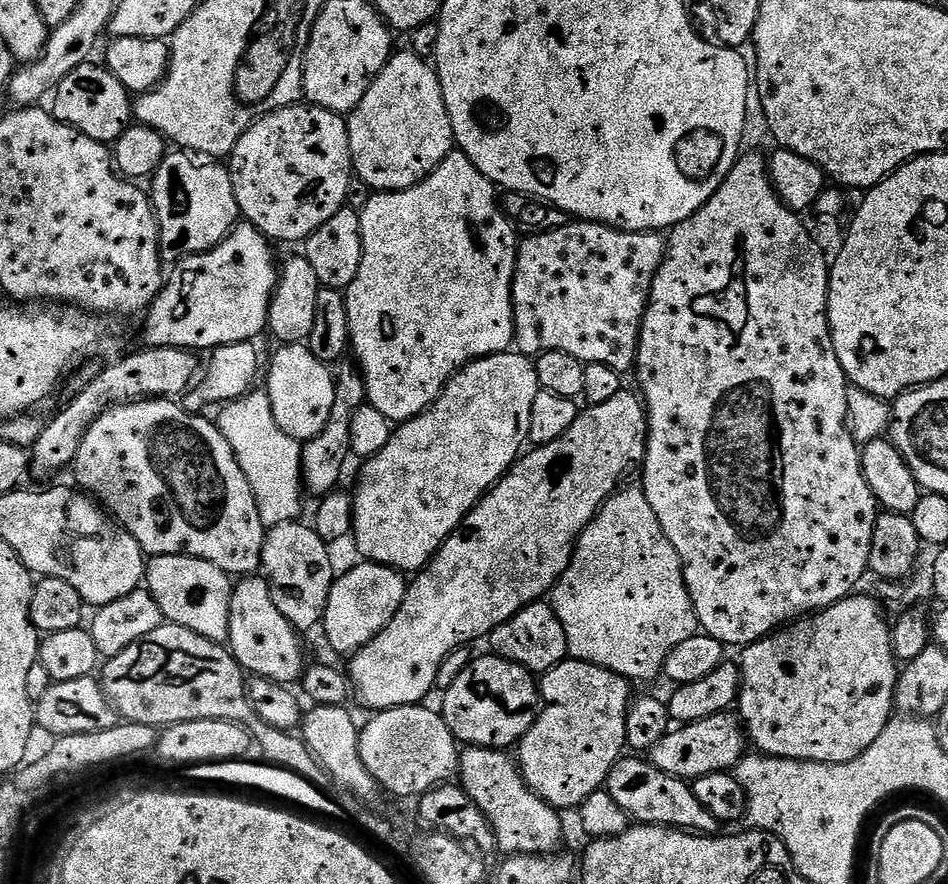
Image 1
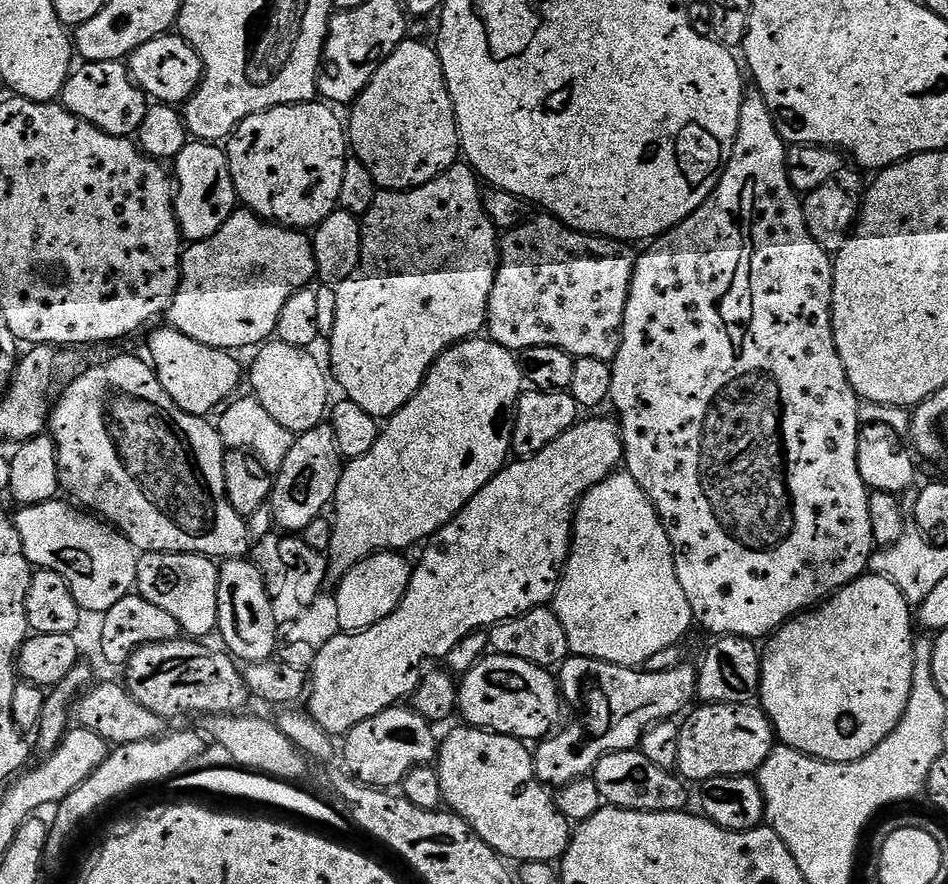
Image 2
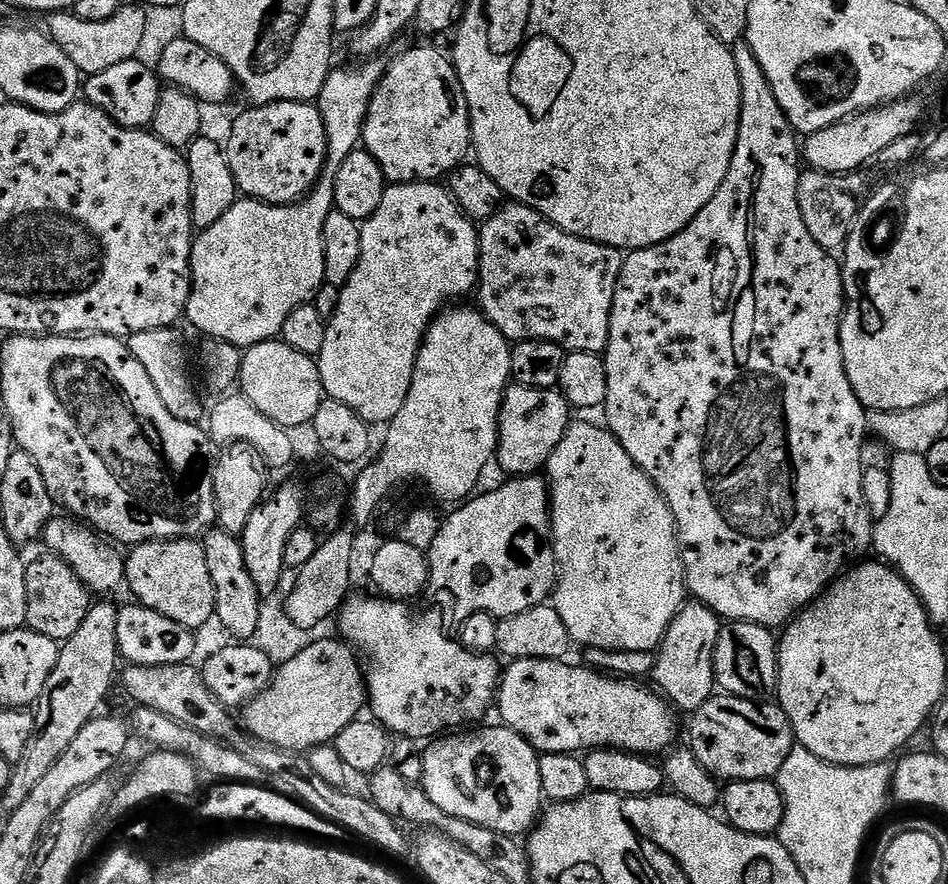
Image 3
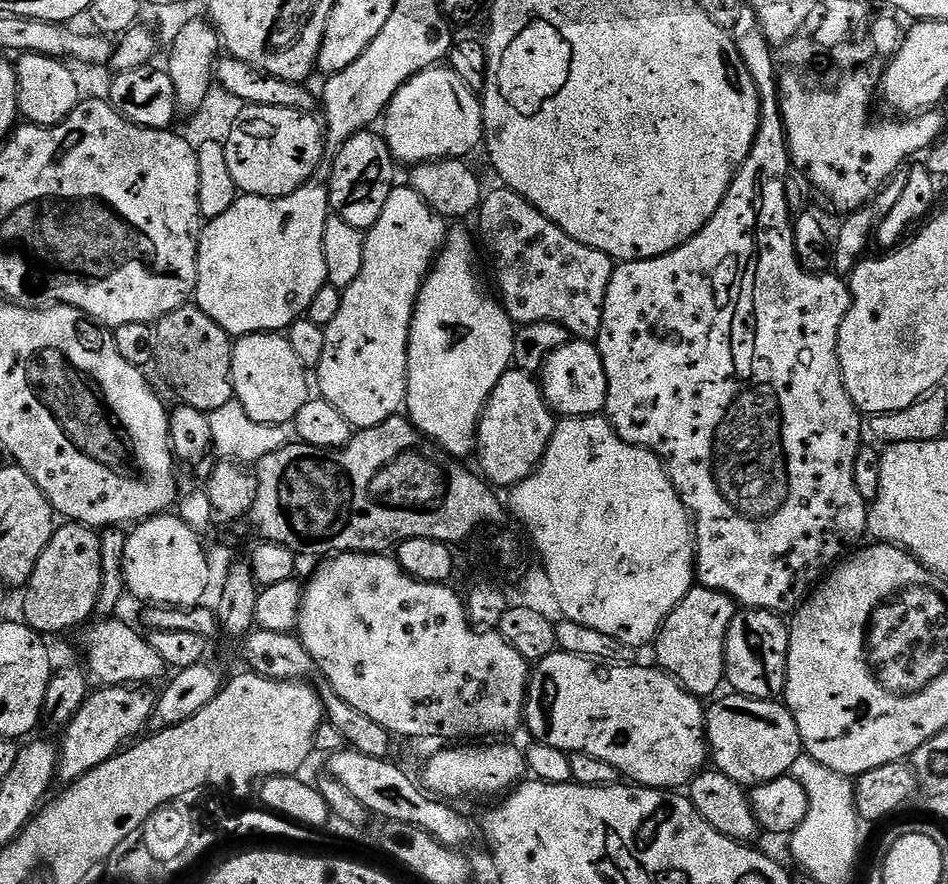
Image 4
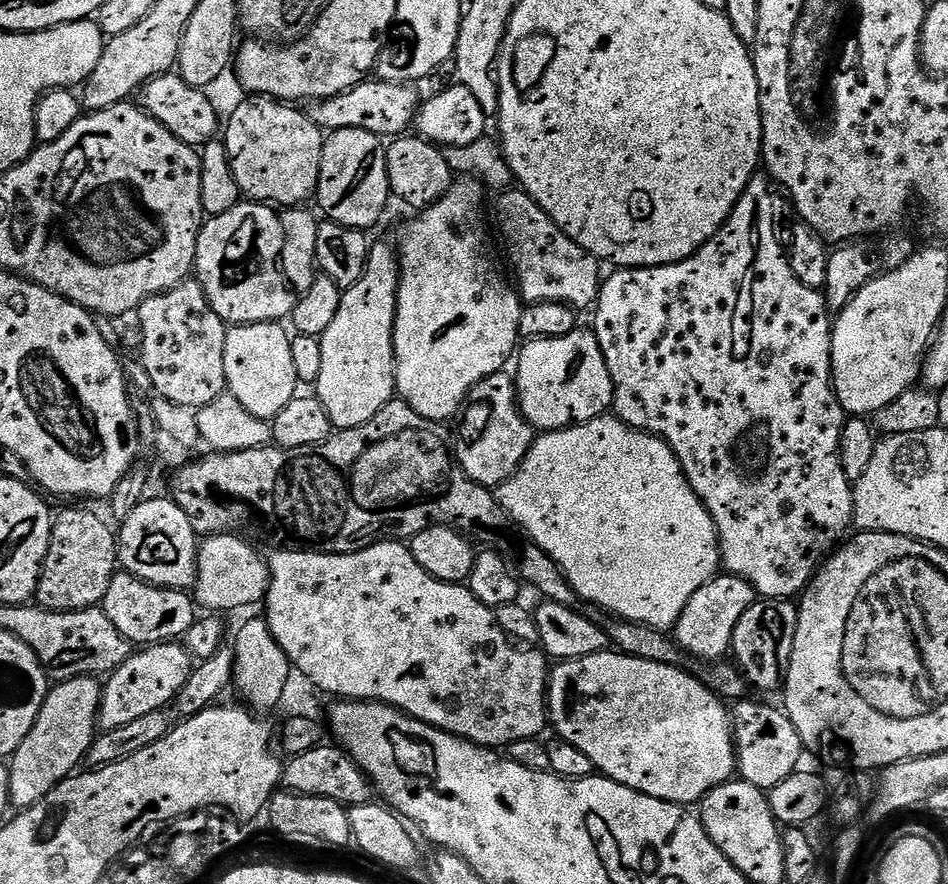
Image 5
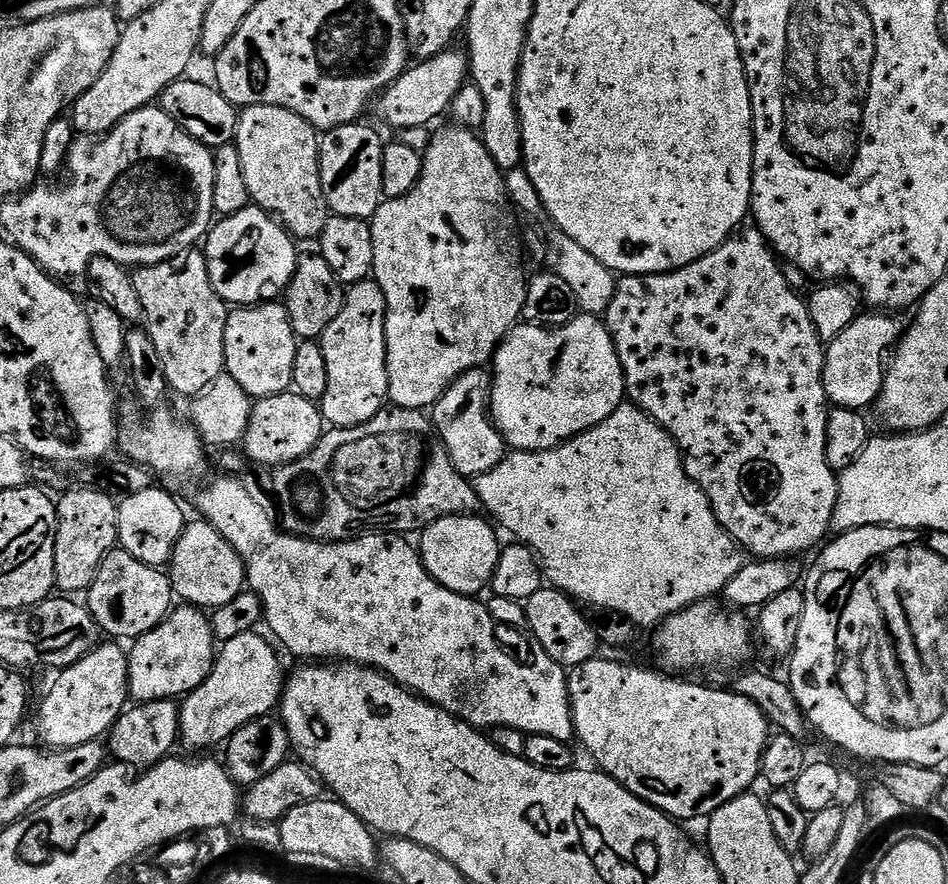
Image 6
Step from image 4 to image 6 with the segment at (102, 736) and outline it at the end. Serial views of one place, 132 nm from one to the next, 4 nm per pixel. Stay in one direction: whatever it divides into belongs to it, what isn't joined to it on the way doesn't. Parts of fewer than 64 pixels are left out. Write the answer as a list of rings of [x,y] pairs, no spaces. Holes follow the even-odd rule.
[[[176,606],[154,630],[131,641],[128,652],[128,695],[136,704],[176,700],[206,682],[218,655],[212,621],[195,606]]]

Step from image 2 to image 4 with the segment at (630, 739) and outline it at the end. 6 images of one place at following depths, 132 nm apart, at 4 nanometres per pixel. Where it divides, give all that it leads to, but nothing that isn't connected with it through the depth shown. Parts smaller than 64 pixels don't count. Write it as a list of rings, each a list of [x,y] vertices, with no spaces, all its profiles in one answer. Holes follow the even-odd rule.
[[[693,586],[686,594],[686,598],[682,598],[682,602],[674,606],[674,610],[668,615],[656,636],[655,663],[693,696],[715,697],[721,691],[720,684],[722,688],[726,680],[724,643],[728,637],[730,622],[737,611],[736,601],[724,592]]]

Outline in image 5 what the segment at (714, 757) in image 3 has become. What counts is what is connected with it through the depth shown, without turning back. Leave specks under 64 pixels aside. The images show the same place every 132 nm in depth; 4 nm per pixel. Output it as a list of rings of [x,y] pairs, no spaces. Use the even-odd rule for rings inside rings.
[[[745,698],[730,712],[734,725],[739,779],[765,790],[778,786],[778,782],[790,778],[790,774],[801,767],[800,755],[805,755],[806,752],[788,713],[779,707],[776,708],[771,708],[768,704],[755,704],[752,698]]]

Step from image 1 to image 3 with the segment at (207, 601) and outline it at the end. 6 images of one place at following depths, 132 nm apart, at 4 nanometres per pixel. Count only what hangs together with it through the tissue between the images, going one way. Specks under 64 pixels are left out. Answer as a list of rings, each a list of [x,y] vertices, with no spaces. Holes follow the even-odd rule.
[[[177,538],[175,540],[149,540],[146,544],[137,544],[126,556],[124,574],[126,588],[133,592],[135,599],[150,610],[162,614],[166,618],[174,618],[174,622],[182,622],[182,626],[193,630],[200,627],[216,614],[216,595],[214,582],[210,578],[210,570],[206,566],[206,554],[203,543],[192,538]]]

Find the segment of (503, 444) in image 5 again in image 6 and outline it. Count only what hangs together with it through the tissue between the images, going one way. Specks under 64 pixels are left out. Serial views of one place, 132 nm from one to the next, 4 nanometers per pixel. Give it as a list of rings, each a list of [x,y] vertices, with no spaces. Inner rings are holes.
[[[487,367],[471,368],[468,372],[463,372],[430,409],[431,427],[435,435],[446,446],[448,456],[457,470],[469,478],[494,470],[494,466],[498,466],[498,462],[502,462],[506,455],[504,435],[496,429],[492,420],[491,395],[491,371]]]

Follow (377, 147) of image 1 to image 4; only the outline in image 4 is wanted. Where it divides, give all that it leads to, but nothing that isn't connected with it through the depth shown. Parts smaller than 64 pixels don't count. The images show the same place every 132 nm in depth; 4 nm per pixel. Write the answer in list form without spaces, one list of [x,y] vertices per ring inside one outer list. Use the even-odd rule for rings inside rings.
[[[437,66],[435,68],[427,68],[422,70],[418,74],[414,74],[414,78],[410,78],[400,87],[398,94],[394,94],[394,98],[388,104],[388,109],[384,111],[382,117],[382,125],[384,124],[384,129],[382,129],[382,135],[384,141],[388,143],[388,149],[392,151],[393,157],[401,165],[408,164],[407,166],[415,166],[418,164],[424,164],[428,160],[451,160],[453,158],[464,158],[467,157],[467,152],[472,152],[476,147],[481,147],[482,141],[484,139],[484,110],[482,107],[482,100],[479,95],[473,89],[469,88],[465,80],[458,75],[455,70],[450,66]]]

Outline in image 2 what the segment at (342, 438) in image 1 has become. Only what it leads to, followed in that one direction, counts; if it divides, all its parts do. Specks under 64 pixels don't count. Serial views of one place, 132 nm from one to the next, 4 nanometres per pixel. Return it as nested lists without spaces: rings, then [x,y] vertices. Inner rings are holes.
[[[331,423],[299,433],[290,446],[290,454],[286,454],[286,462],[282,462],[272,481],[270,507],[275,527],[288,534],[300,534],[310,522],[321,519],[325,515],[324,507],[335,501],[341,471],[340,447]]]

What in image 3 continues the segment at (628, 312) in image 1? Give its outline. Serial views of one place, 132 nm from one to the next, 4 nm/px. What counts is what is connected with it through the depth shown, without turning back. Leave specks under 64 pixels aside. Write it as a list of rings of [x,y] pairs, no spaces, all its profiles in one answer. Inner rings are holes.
[[[508,202],[478,228],[480,234],[479,311],[483,312],[510,342],[545,340],[554,342],[565,353],[603,353],[610,338],[610,314],[614,290],[624,265],[621,249],[593,240],[583,240],[562,231],[538,210],[525,204]]]

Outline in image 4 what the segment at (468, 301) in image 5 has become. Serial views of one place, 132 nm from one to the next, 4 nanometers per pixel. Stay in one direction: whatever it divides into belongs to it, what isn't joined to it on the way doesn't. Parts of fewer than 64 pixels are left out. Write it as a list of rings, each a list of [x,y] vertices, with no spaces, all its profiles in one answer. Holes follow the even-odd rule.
[[[449,231],[444,246],[436,257],[431,272],[428,273],[424,284],[420,287],[420,293],[416,299],[416,309],[412,315],[412,325],[410,326],[410,338],[408,339],[408,398],[406,401],[406,415],[412,421],[412,426],[420,433],[427,436],[434,444],[439,444],[444,451],[457,458],[471,457],[476,447],[476,428],[480,424],[480,416],[484,413],[486,402],[498,386],[498,378],[506,374],[508,369],[513,367],[512,355],[514,354],[514,338],[516,337],[517,325],[513,324],[504,305],[500,303],[495,295],[488,293],[488,288],[484,285],[484,276],[480,273],[480,264],[476,261],[476,248],[472,245],[472,236],[468,232]]]

